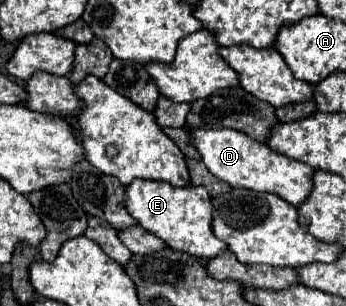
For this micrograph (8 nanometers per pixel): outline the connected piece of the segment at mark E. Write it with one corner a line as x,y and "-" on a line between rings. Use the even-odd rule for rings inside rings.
136,179
126,187
126,209
146,231
158,235
166,241
168,247
176,251
212,259
228,249
228,245
220,241
212,231
212,199
206,187
174,187
164,181

